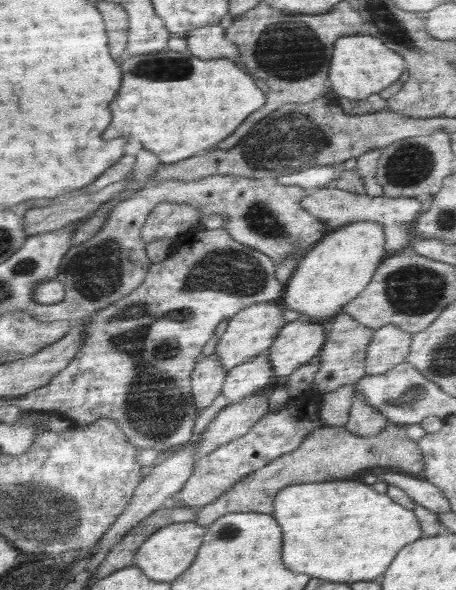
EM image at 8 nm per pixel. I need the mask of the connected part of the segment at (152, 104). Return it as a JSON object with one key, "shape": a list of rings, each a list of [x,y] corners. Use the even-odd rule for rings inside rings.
{"shape":[[[164,50],[148,56],[136,56],[122,64],[122,88],[112,100],[112,122],[104,132],[104,140],[118,136],[130,136],[128,140],[139,140],[144,149],[152,151],[162,165],[172,165],[209,151],[228,138],[240,123],[266,103],[266,94],[254,84],[254,77],[242,72],[243,67],[226,58],[201,60],[188,50],[173,52]]]}

